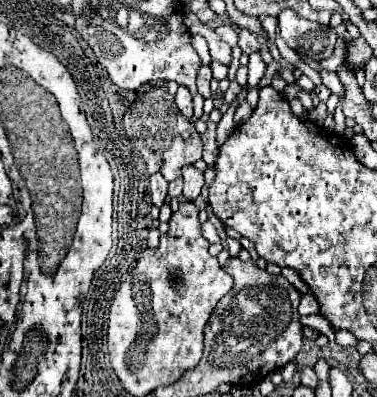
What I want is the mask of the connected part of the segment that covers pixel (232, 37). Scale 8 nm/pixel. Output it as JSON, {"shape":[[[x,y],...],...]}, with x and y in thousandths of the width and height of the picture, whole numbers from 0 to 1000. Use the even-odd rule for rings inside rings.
{"shape":[[[605,60],[578,65],[578,71],[573,71],[573,86],[578,86],[594,106],[605,106],[615,121],[631,111],[631,86],[626,86],[626,81],[621,81],[621,71],[615,71],[615,65],[605,65]]]}

